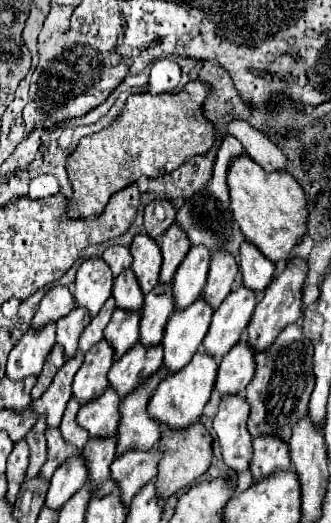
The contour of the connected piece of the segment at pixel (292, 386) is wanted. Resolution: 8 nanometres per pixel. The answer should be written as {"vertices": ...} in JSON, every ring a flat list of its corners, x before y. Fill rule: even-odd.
{"vertices":[[288,324,268,350,256,354,256,374,252,382,246,386,246,400,250,404,248,418,250,436,256,438,268,434,288,442,288,436,292,436,292,426,308,412,312,388,314,388,312,344,302,334,298,324]]}

